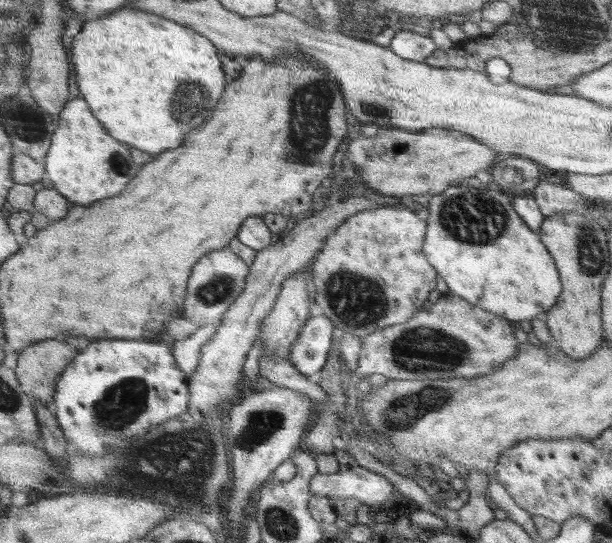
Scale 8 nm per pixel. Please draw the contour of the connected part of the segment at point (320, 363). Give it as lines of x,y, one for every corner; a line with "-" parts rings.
314,316
309,319
300,337
294,341
288,361
302,375
313,378
326,364
332,347
334,325
326,316

